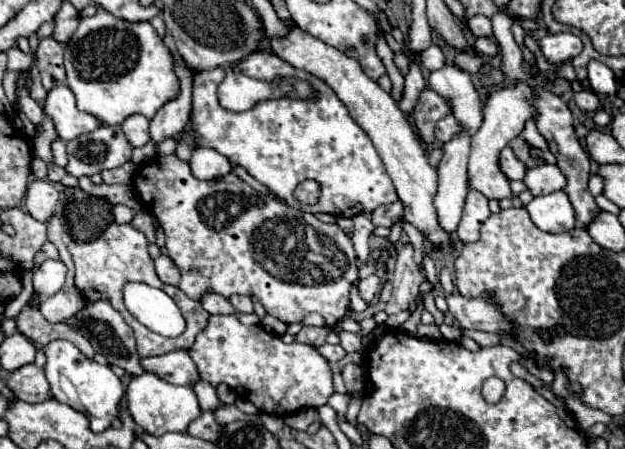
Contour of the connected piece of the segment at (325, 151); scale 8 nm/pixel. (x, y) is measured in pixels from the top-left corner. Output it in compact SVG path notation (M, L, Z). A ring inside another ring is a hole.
M264 52L246 56L238 66L250 78L272 80L276 76L296 76L300 80L308 80L320 92L320 96L318 100L266 100L248 112L228 112L220 108L216 100L216 88L224 80L226 72L222 68L198 72L194 76L192 128L180 132L178 140L184 140L190 150L218 150L232 164L244 166L274 196L302 212L326 212L332 216L352 218L360 212L374 212L378 206L398 200L392 180L386 174L372 140L352 120L334 90L326 88L324 80L314 78L310 72L296 70L282 58ZM306 178L316 180L322 186L320 202L314 206L298 204L292 196L294 188Z

